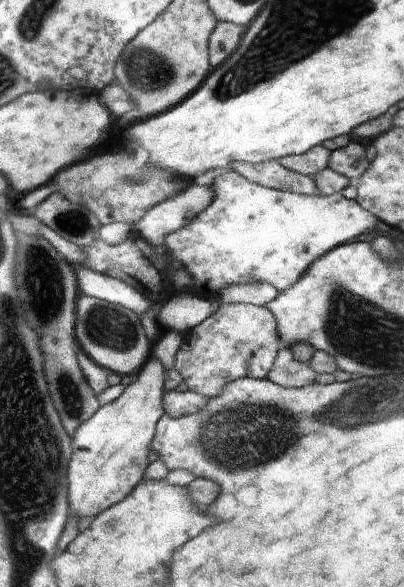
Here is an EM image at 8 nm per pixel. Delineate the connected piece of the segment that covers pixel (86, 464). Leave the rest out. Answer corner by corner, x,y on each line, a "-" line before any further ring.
153,356
117,402
102,406
78,430
74,437
77,454
73,455
70,468
70,518
97,518
111,506
127,499
144,479
151,466
158,426
165,415
167,378
169,368
165,368
161,358

